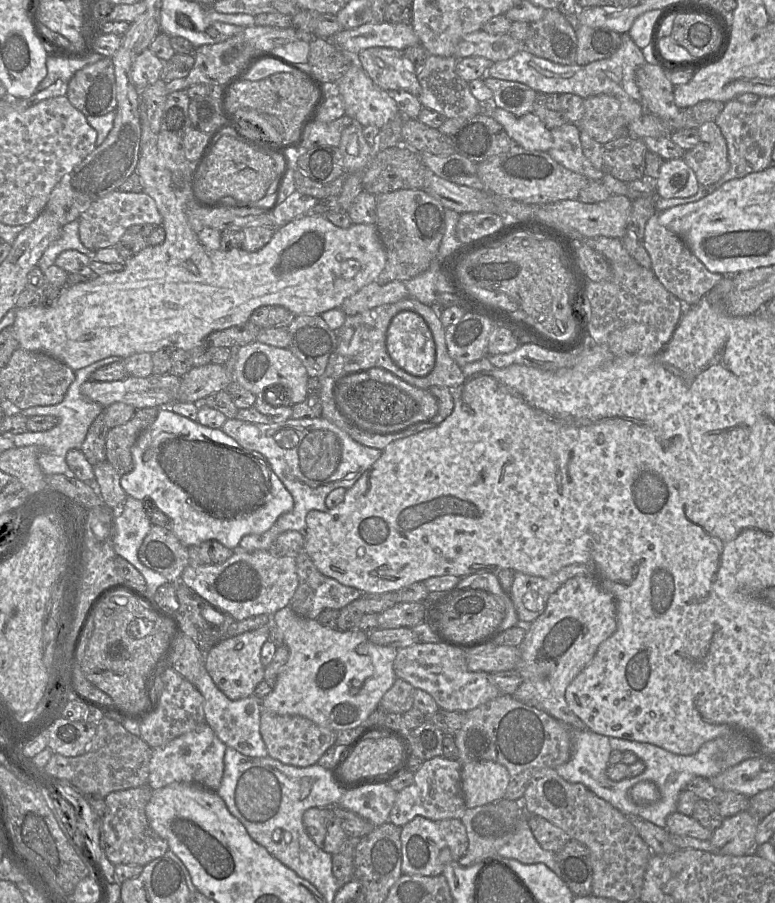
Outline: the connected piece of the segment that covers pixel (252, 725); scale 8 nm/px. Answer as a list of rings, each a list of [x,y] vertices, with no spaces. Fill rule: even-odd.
[[[202,667],[195,684],[204,698],[206,723],[217,737],[230,748],[248,757],[264,758],[269,756],[260,733],[261,701],[254,696],[232,701],[218,689],[205,667]]]

